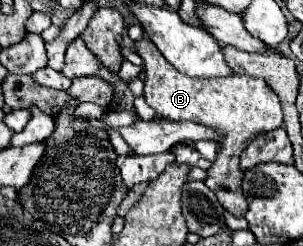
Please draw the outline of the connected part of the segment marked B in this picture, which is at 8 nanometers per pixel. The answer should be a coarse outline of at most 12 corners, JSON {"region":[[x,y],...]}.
{"region":[[148,40],[144,98],[166,120],[224,134],[206,186],[246,214],[238,158],[284,124],[260,78],[190,78]]}

